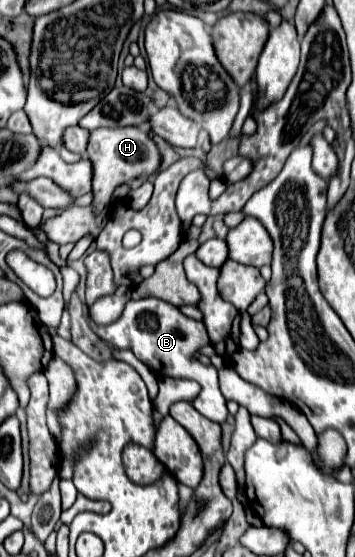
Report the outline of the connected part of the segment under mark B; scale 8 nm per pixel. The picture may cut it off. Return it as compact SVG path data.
M142 299L126 303L126 313L110 325L110 333L96 329L96 335L106 341L114 349L128 349L132 351L142 363L150 365L154 373L168 375L168 377L184 377L200 383L200 395L192 401L192 405L202 413L206 419L214 423L224 423L228 417L226 399L218 389L218 373L213 365L202 365L194 359L196 351L208 345L208 335L204 333L204 325L200 321L184 317L174 305L168 305L160 299Z

